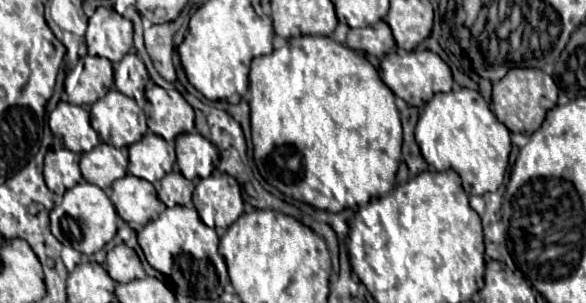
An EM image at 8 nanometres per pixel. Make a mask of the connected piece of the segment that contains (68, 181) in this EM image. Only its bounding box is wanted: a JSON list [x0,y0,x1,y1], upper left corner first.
[43,148,82,195]

